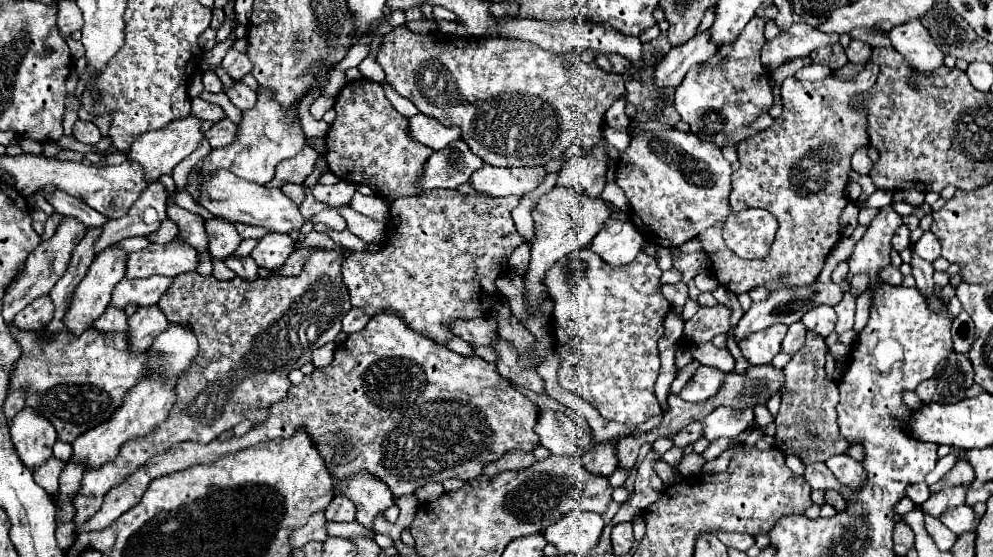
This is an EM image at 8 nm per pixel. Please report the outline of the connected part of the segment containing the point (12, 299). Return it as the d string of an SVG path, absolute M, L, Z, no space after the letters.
M63 217L63 221L59 223L55 235L49 241L41 241L39 247L27 257L25 261L25 269L23 273L9 285L5 297L3 297L3 319L7 323L11 323L11 319L23 309L27 307L33 299L47 295L51 291L51 287L59 281L59 277L65 273L65 269L69 267L69 259L73 253L73 247L77 247L77 243L85 237L87 227L77 219L77 217Z

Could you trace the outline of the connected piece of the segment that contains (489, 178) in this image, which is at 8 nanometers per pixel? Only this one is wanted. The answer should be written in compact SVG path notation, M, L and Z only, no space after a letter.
M483 165L473 171L469 183L475 191L487 193L491 197L505 195L525 195L533 191L547 173L543 167L491 167Z

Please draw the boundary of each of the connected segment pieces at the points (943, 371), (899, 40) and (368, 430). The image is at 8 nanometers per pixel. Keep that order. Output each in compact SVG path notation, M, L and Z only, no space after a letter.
M951 353L937 365L933 379L921 383L915 393L923 403L957 403L963 401L967 389L973 385L973 367L963 353Z
M917 19L901 27L893 27L889 31L889 39L917 75L931 75L943 67L945 53L937 47L937 43L933 43L933 37Z
M377 315L369 319L365 329L351 333L347 341L337 347L331 365L315 369L311 375L305 375L299 385L293 385L287 397L271 407L271 415L265 423L257 425L241 439L215 439L207 445L175 443L173 447L169 447L169 451L153 455L149 463L141 465L121 485L105 493L101 509L93 515L93 519L89 519L89 523L83 523L77 533L103 531L111 527L125 511L129 511L141 501L149 483L161 475L177 473L195 463L213 463L213 459L219 459L225 453L233 453L267 439L289 437L301 425L311 435L331 475L347 477L365 469L377 475L383 483L387 483L395 497L401 497L413 493L429 481L445 481L449 477L463 481L475 479L477 475L481 475L485 465L501 459L509 451L535 451L539 447L539 439L535 433L537 419L539 407L531 403L525 395L521 395L507 379L501 379L493 363L487 363L477 355L463 357L459 353L453 353L447 347L437 345L431 339L411 331L407 325L403 325L399 317Z

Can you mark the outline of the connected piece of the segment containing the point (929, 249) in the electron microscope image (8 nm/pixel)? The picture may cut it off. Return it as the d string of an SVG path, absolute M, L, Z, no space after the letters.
M925 231L923 237L913 245L913 249L925 261L935 261L941 255L941 243L939 243L939 239L931 231Z

